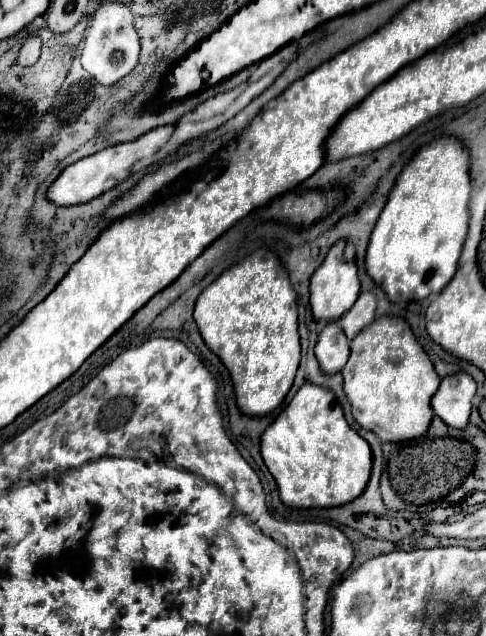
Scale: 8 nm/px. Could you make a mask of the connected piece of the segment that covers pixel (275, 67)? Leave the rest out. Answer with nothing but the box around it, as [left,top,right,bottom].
[48,42,300,206]

